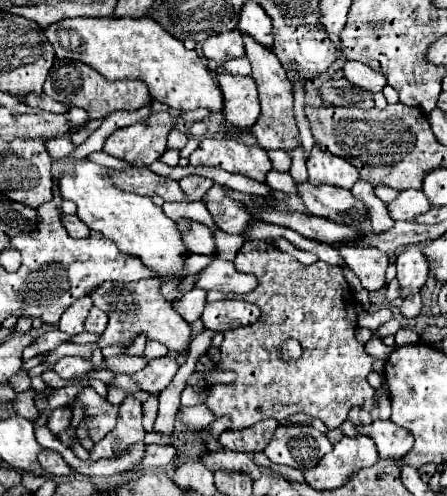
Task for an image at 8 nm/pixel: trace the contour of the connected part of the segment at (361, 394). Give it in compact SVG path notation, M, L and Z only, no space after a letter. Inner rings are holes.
M273 245L247 249L237 253L235 269L257 277L257 289L247 295L249 303L261 309L261 317L253 325L225 333L217 367L233 371L237 377L229 385L207 387L205 405L209 411L215 417L229 417L231 431L251 427L265 417L283 421L295 413L317 417L327 429L337 429L353 405L369 411L375 389L367 383L367 375L373 371L375 357L355 339L355 301L341 269L325 261L303 265ZM287 337L299 339L303 347L297 363L285 363L277 353Z

